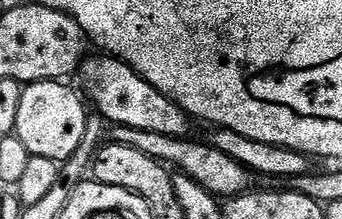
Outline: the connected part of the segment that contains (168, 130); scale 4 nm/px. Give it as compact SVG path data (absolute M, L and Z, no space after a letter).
M104 53L99 56L101 59L92 59L92 57L85 58L84 62L80 64L80 70L78 72L78 79L81 79L82 82L84 82L84 87L86 90L88 90L87 98L90 100L92 98L92 103L95 108L95 110L98 112L101 117L107 121L109 124L115 125L116 127L129 127L130 129L146 129L150 133L162 133L166 137L174 137L175 139L186 139L189 138L190 131L188 131L188 123L190 124L190 116L188 116L187 113L185 113L184 110L179 107L179 105L173 101L170 97L166 97L164 94L162 94L161 91L158 89L154 89L154 85L150 85L150 81L146 81L143 79L143 77L138 74L137 71L134 69L130 69L130 65L126 65L124 62L122 62L120 59L114 59L111 55Z

